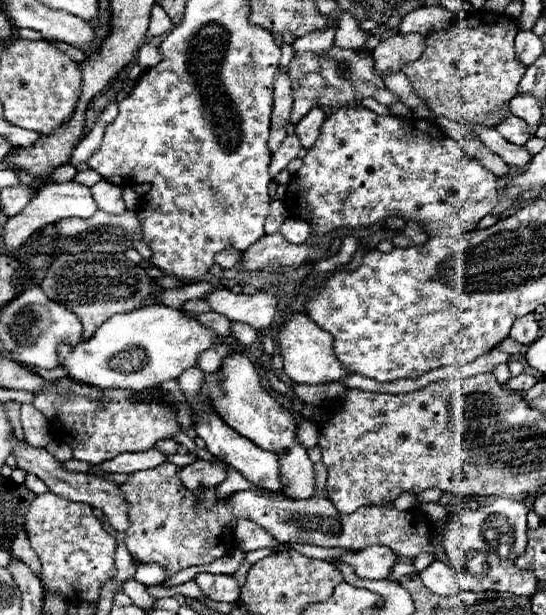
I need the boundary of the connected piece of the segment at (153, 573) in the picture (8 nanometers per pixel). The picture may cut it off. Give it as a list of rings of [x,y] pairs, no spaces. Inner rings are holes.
[[[139,564],[137,566],[137,574],[135,580],[145,584],[145,586],[161,586],[167,580],[167,572],[163,572],[163,568],[159,568],[159,564]]]

